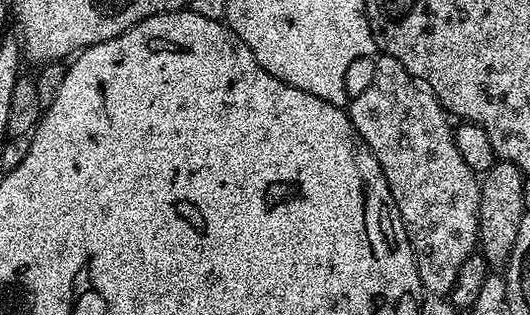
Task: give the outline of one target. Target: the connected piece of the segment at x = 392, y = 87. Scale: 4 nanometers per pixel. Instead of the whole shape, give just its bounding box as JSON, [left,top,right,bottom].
[349,54,479,296]

